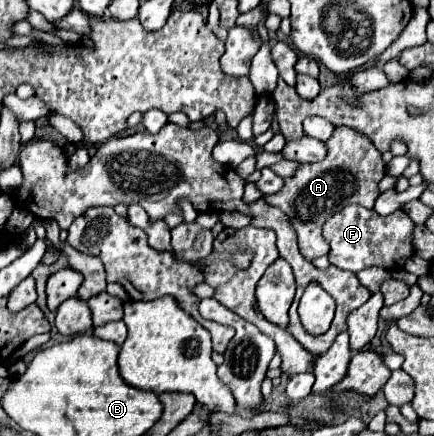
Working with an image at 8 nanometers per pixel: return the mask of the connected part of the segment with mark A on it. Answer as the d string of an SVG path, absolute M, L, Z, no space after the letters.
M335 127L335 133L325 145L327 157L323 161L301 165L293 177L285 179L285 185L279 193L267 195L267 203L279 207L289 217L291 227L297 233L299 251L309 263L329 253L327 241L323 241L321 237L323 223L351 203L373 209L375 199L379 197L377 183L385 175L385 163L381 159L381 153L363 133L355 129Z

